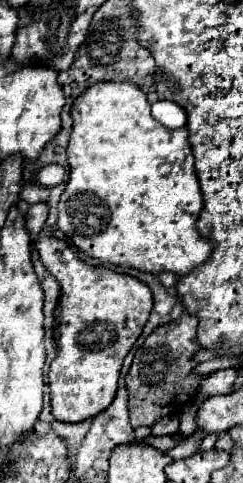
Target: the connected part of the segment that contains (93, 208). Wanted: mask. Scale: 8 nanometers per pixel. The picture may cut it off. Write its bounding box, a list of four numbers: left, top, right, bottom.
[57,82,211,274]

